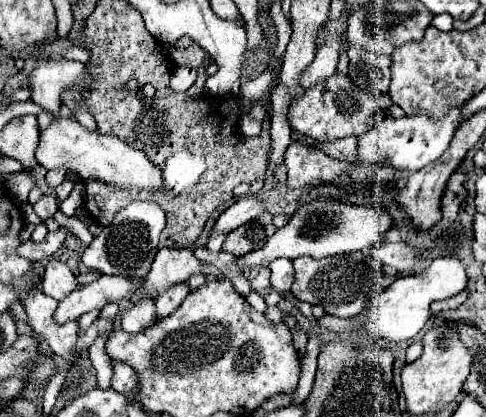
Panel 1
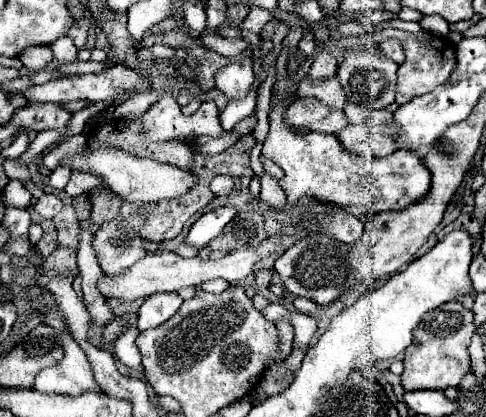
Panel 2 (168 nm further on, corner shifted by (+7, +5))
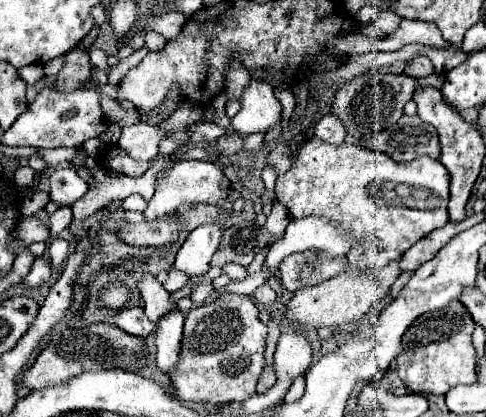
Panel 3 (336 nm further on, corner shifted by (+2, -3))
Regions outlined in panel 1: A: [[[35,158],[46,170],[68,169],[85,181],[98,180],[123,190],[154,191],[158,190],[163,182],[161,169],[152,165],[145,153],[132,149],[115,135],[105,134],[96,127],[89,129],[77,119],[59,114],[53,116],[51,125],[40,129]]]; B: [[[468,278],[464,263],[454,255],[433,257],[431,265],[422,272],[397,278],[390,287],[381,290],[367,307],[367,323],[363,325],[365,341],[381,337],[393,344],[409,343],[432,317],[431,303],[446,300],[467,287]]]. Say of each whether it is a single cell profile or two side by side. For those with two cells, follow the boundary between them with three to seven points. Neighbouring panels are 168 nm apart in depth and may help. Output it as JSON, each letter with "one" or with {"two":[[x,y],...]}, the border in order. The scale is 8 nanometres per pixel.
{"A":"one","B":"one"}

